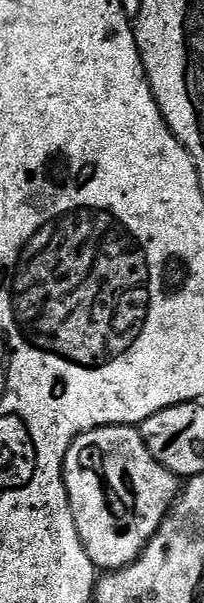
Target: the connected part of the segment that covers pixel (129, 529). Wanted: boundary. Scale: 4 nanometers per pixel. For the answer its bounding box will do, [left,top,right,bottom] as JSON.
[65,425,179,570]

